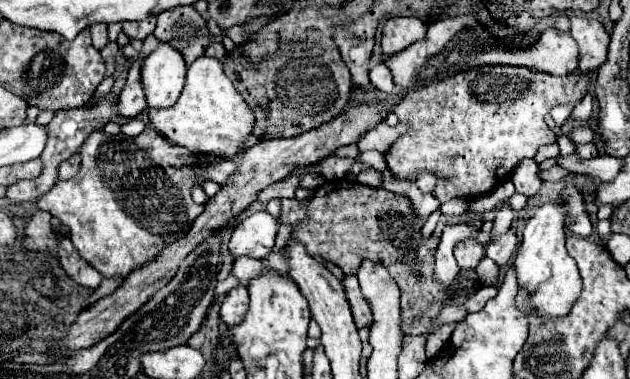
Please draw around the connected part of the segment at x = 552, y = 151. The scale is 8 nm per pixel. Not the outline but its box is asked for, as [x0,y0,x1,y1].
[535,142,559,164]

